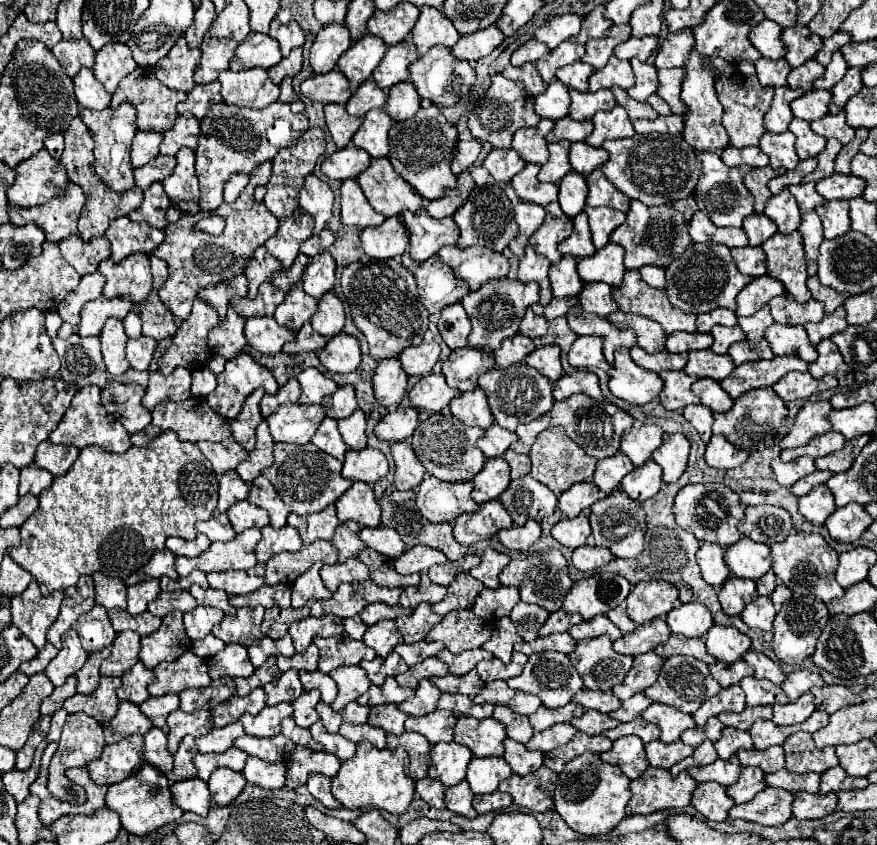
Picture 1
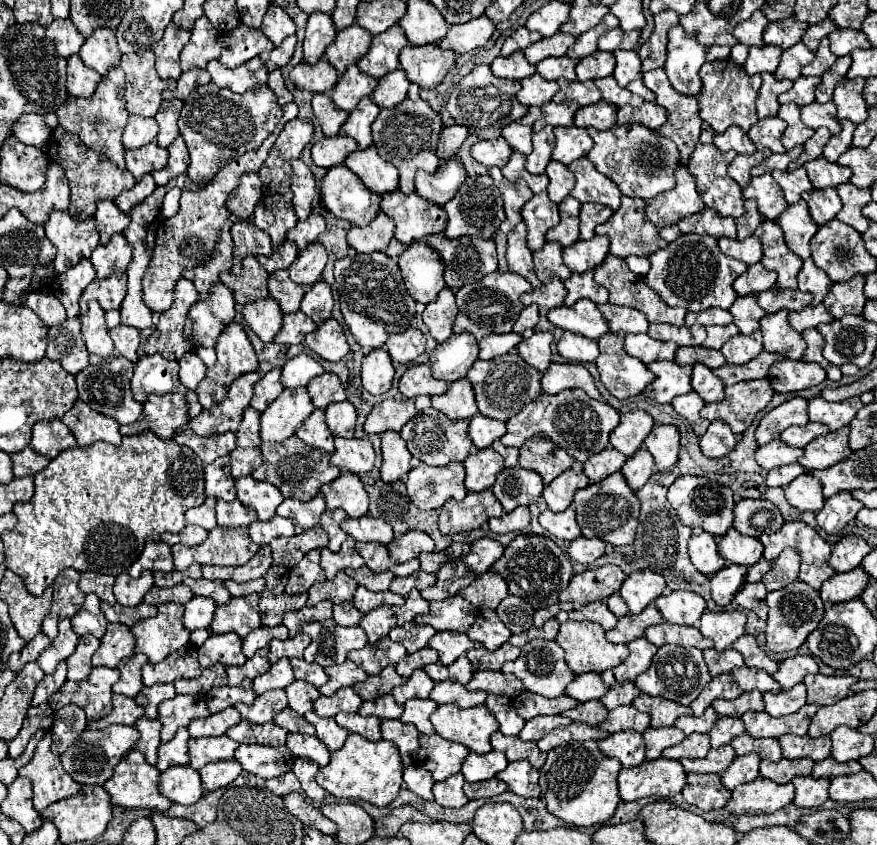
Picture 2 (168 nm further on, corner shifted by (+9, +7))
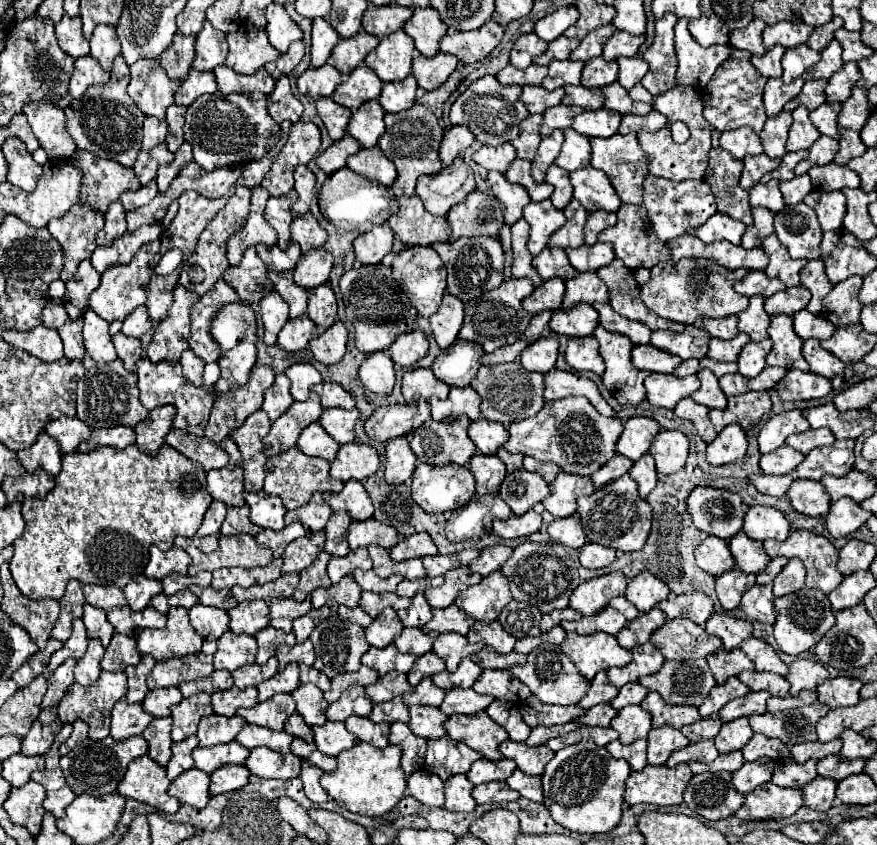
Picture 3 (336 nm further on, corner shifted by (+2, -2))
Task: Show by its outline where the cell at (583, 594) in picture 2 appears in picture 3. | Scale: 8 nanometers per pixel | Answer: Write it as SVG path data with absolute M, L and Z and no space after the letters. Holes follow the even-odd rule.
M610 572L598 578L586 580L572 592L570 608L586 616L596 614L600 612L600 608L606 608L612 598L624 596L626 586L628 586L628 580L620 572Z

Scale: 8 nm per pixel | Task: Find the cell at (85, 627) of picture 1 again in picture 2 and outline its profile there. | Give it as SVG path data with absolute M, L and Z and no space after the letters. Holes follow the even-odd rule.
M89 593L85 597L85 603L83 607L71 617L71 625L73 625L73 631L83 637L83 635L93 635L97 639L101 639L105 635L105 627L107 627L107 619L105 615L101 613L101 601L97 595Z

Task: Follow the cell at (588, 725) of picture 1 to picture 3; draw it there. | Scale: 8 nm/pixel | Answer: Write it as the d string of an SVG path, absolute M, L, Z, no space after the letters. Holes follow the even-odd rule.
M596 704L590 710L586 710L580 718L576 718L576 724L588 724L588 726L610 726L612 718L618 716L618 710L614 710L610 704Z

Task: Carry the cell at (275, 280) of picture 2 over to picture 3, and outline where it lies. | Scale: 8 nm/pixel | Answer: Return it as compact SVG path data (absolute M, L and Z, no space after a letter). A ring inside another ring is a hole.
M268 270L268 278L270 278L274 290L288 302L290 318L298 318L298 316L306 314L308 292L304 288L300 288L292 280L292 272L274 272L274 270Z

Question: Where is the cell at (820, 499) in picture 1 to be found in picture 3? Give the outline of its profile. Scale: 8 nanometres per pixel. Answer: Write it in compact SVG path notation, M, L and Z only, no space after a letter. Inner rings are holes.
M794 480L788 490L788 498L794 510L808 516L824 518L830 508L830 496L822 482L816 480Z

